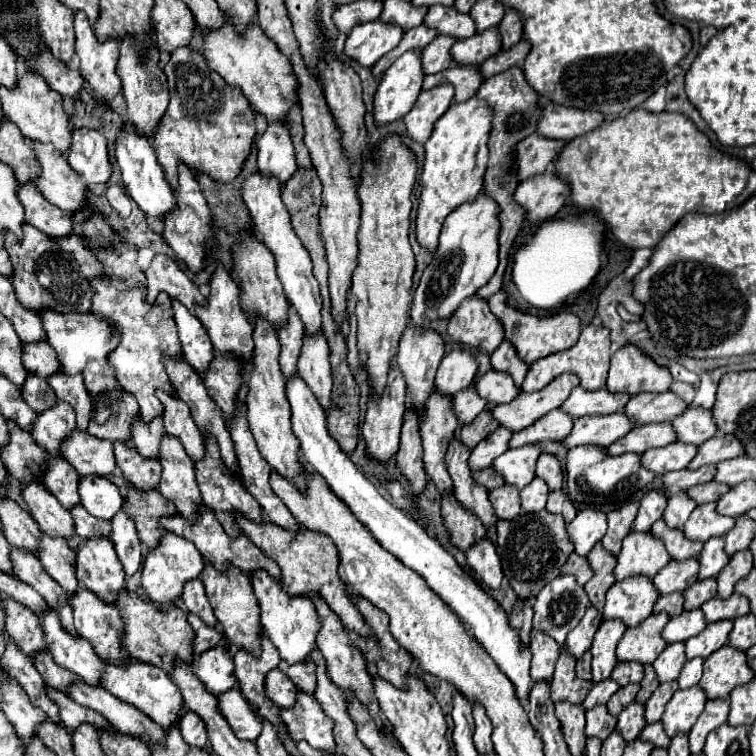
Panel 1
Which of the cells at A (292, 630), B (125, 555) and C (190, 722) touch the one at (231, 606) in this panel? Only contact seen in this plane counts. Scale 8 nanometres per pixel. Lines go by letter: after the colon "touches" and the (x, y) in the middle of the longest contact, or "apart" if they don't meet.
A: touches (256, 604)
B: apart
C: apart

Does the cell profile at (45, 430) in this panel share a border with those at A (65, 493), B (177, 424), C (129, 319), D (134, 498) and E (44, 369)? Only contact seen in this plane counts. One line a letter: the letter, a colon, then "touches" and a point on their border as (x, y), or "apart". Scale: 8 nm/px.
A: touches (54, 456)
B: apart
C: apart
D: apart
E: apart

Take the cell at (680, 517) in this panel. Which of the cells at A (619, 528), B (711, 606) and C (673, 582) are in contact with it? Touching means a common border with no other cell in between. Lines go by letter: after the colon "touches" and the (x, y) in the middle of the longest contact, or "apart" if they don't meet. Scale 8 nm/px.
A: apart
B: apart
C: apart

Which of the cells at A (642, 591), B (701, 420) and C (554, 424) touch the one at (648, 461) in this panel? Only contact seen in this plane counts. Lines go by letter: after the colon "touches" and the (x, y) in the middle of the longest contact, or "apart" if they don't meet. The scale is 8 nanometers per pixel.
A: apart
B: touches (688, 443)
C: apart

